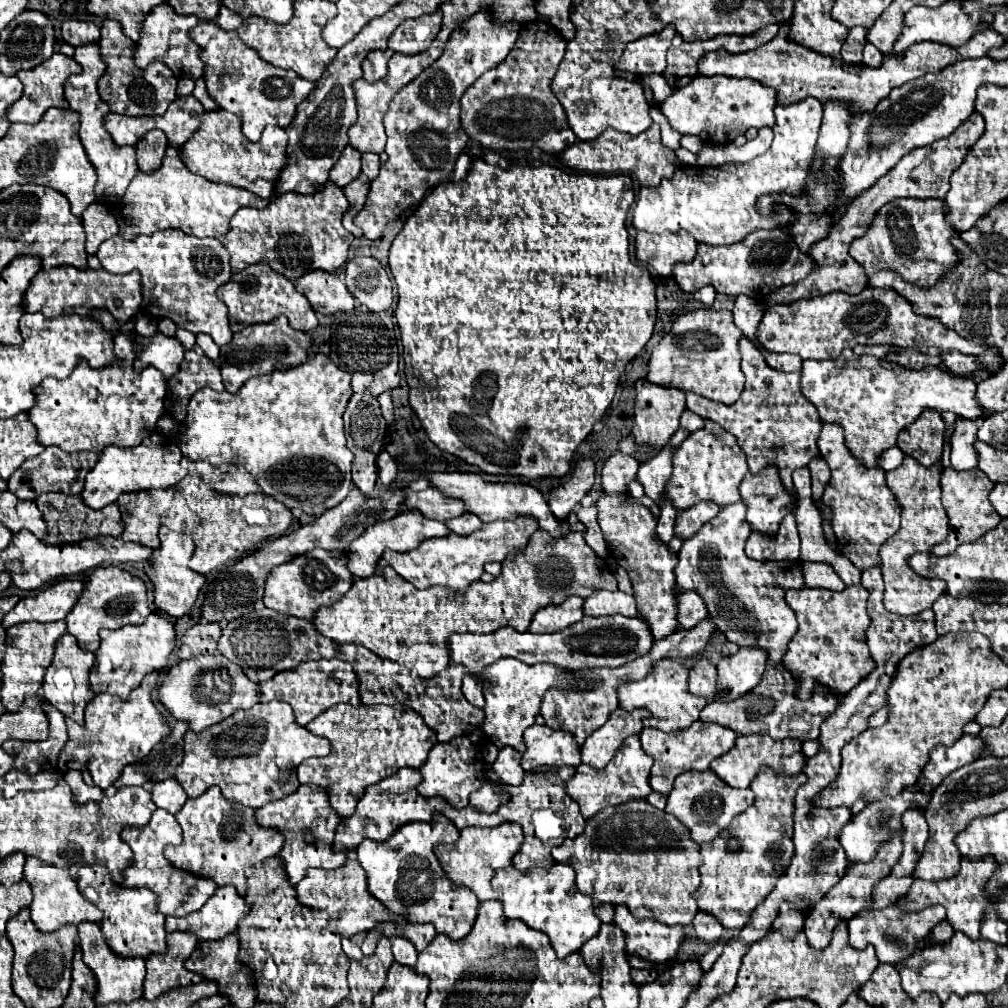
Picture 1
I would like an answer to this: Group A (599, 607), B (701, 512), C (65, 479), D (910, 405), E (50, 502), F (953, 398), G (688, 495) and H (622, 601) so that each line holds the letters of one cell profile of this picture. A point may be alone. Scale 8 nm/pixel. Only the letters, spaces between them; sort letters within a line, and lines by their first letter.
A H
B
C
D F
E
G

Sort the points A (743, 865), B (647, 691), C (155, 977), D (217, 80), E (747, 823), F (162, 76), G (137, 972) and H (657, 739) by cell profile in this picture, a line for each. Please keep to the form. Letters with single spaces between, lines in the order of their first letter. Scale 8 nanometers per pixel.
A E
B
C
D
F
G
H

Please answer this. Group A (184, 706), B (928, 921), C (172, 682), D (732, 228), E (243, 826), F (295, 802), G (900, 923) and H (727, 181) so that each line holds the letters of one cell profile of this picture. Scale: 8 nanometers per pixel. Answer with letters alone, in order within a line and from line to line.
A C
B G
D H
E
F

